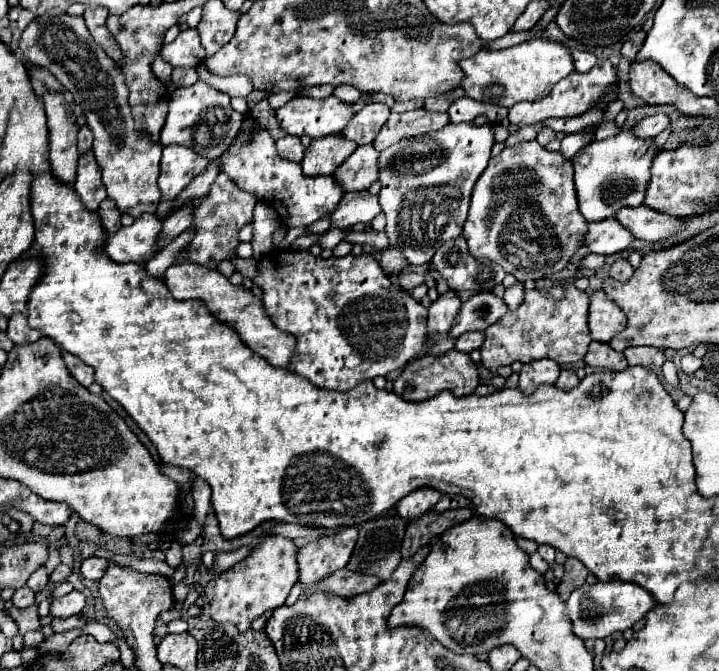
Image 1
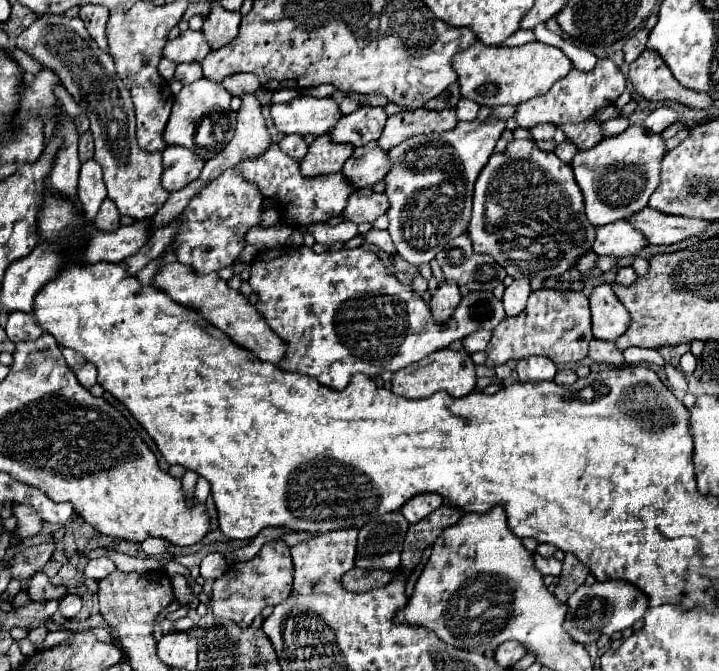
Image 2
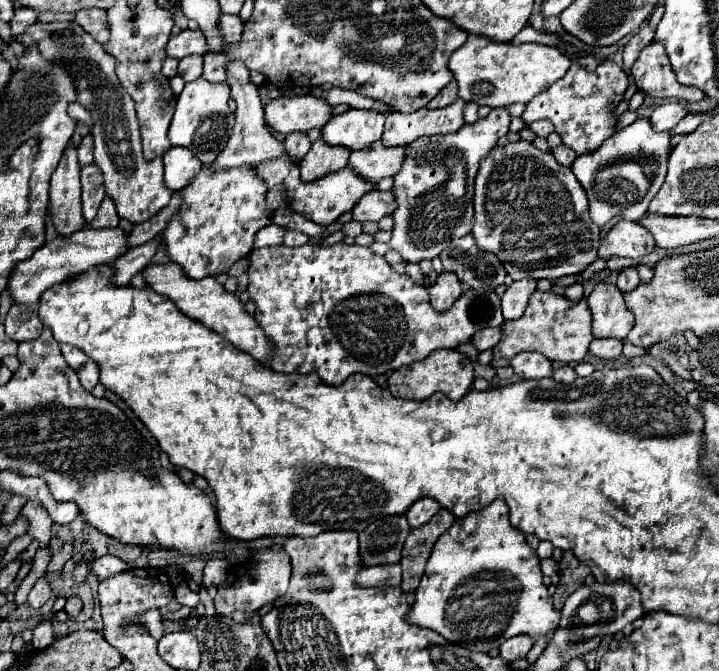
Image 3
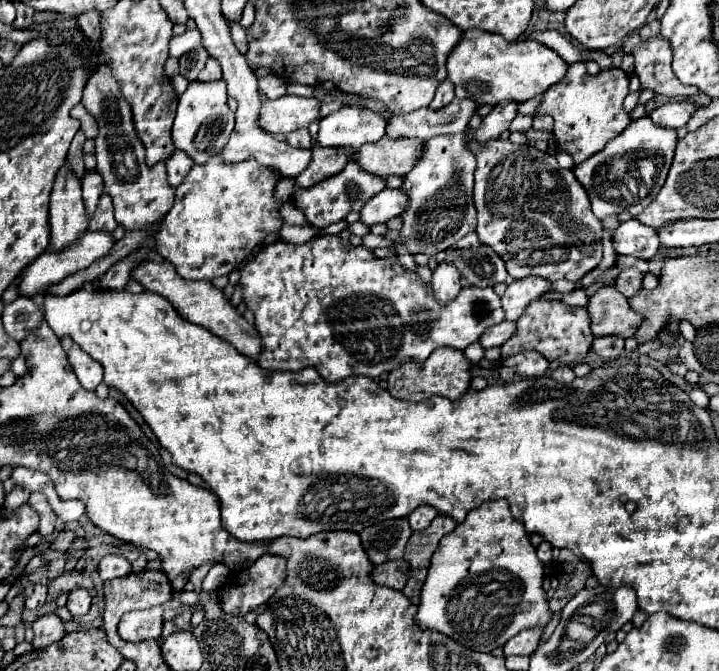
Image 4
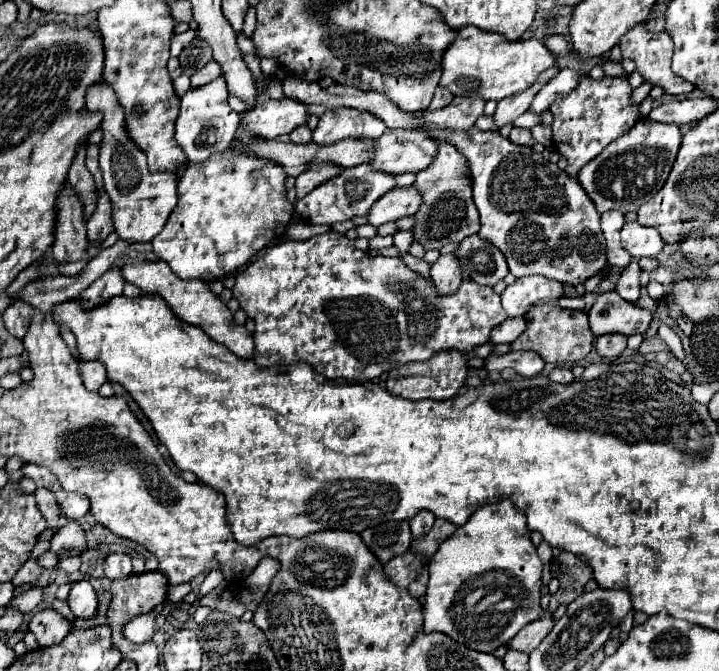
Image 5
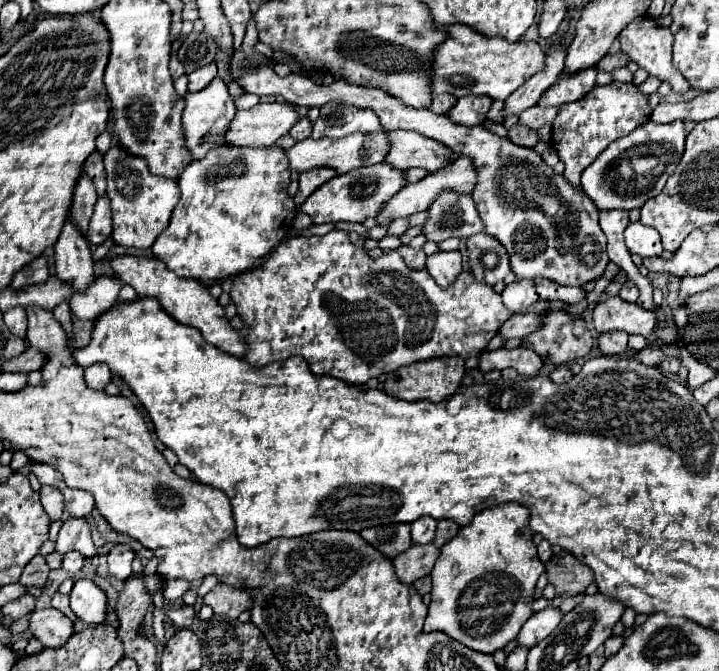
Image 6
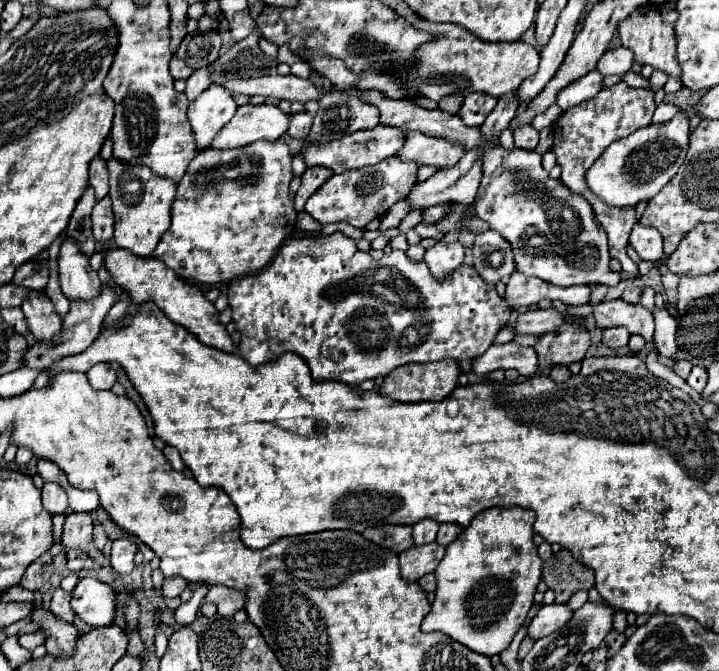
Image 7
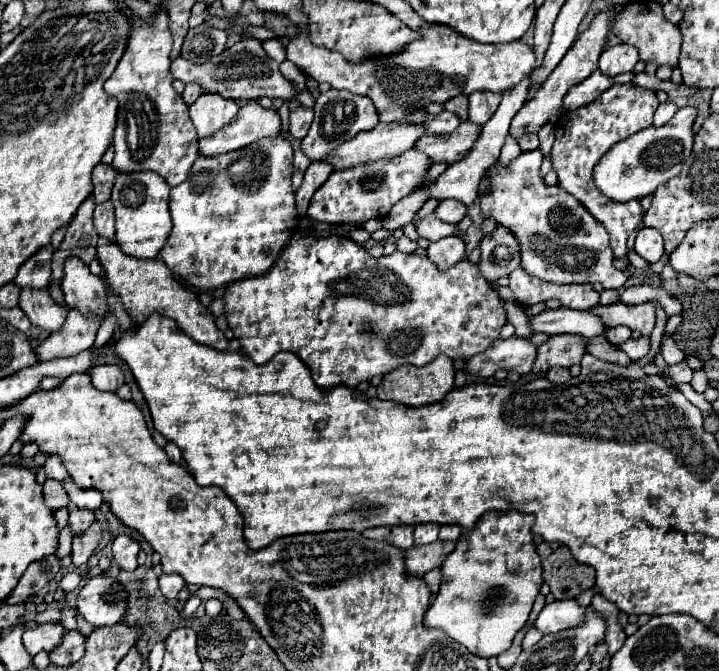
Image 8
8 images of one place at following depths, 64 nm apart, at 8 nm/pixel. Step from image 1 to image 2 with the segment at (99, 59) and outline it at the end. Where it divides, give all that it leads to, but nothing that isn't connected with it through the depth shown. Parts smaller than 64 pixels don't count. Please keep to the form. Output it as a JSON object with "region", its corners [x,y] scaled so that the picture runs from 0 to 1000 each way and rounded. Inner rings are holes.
{"region":[[[56,24],[25,54],[22,69],[70,101],[120,167],[134,215],[131,238],[142,247],[150,295],[159,298],[164,316],[186,328],[211,325],[234,295],[234,286],[223,274],[225,232],[223,227],[200,227],[189,212],[181,134],[175,134],[170,116],[164,116],[159,86],[136,72],[111,27],[100,27],[100,45],[92,45],[86,36],[70,36],[64,24]]]}

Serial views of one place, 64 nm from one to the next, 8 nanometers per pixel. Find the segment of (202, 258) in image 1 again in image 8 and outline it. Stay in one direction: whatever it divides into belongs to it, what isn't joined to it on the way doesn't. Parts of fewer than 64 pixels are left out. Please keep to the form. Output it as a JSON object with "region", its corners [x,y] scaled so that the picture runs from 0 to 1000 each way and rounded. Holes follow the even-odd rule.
{"region":[[[364,206],[337,224],[320,230],[303,230],[303,235],[273,235],[270,247],[261,256],[261,265],[242,277],[236,286],[236,319],[239,319],[239,346],[231,358],[231,367],[220,376],[220,387],[242,405],[245,414],[256,417],[264,426],[278,432],[295,432],[309,423],[337,417],[342,411],[362,411],[378,399],[395,364],[406,355],[409,343],[417,334],[409,283],[406,283],[406,218],[398,206]]]}

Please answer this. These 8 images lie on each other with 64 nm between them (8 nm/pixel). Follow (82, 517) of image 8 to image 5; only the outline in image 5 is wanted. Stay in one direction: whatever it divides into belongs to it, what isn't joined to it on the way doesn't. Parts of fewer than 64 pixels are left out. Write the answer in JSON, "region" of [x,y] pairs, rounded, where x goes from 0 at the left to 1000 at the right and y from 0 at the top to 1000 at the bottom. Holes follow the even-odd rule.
{"region":[[[92,778],[86,787],[81,787],[75,802],[70,805],[72,823],[83,823],[83,820],[95,820],[95,817],[120,820],[120,802],[117,802],[117,793],[108,778]]]}

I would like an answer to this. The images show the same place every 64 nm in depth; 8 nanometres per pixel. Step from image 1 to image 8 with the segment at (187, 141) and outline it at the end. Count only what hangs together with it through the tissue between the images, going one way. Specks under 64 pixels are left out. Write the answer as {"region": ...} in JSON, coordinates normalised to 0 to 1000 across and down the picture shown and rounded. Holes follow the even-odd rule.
{"region":[[[281,140],[264,158],[264,176],[273,188],[275,206],[292,203],[317,185],[328,173],[331,161],[331,152],[323,146],[312,146],[306,140]]]}

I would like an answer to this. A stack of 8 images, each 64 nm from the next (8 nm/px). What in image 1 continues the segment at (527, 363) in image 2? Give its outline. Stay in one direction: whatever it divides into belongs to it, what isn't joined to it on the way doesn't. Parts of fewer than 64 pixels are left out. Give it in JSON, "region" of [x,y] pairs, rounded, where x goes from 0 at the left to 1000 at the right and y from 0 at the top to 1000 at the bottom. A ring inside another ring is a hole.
{"region":[[[754,534],[726,545],[720,578],[726,581],[726,587],[740,587],[754,572],[771,572],[776,560],[779,560],[779,545],[762,534]]]}

